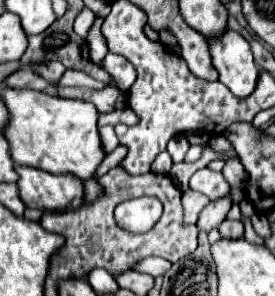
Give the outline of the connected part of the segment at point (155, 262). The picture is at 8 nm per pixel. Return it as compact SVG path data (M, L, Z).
M147 257L147 259L137 267L137 271L149 273L149 275L157 277L157 275L163 275L165 271L169 271L169 267L171 267L171 263L169 263L167 259L163 259L163 257Z

